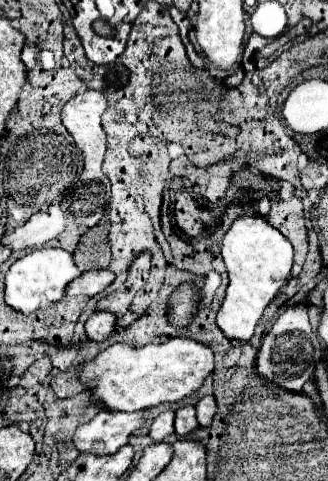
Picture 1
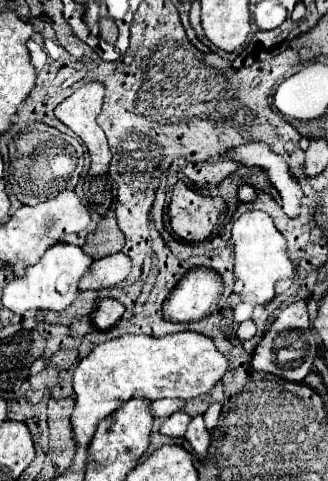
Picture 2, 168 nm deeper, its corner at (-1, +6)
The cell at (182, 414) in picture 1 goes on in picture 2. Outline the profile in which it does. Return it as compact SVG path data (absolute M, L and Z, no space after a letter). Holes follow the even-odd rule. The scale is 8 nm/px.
M197 415L197 417L191 419L189 429L185 433L185 439L191 443L193 451L199 457L199 461L205 463L207 461L207 449L209 449L209 443L211 443L211 435L205 429L205 423L203 423L203 417L201 415Z

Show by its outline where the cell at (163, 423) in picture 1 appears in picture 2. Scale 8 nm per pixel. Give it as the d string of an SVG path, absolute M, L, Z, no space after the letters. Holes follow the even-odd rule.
M179 411L179 413L171 415L169 419L165 419L159 431L161 431L163 435L169 435L169 437L185 437L185 431L187 431L189 421L191 421L191 417L189 417L187 413Z

